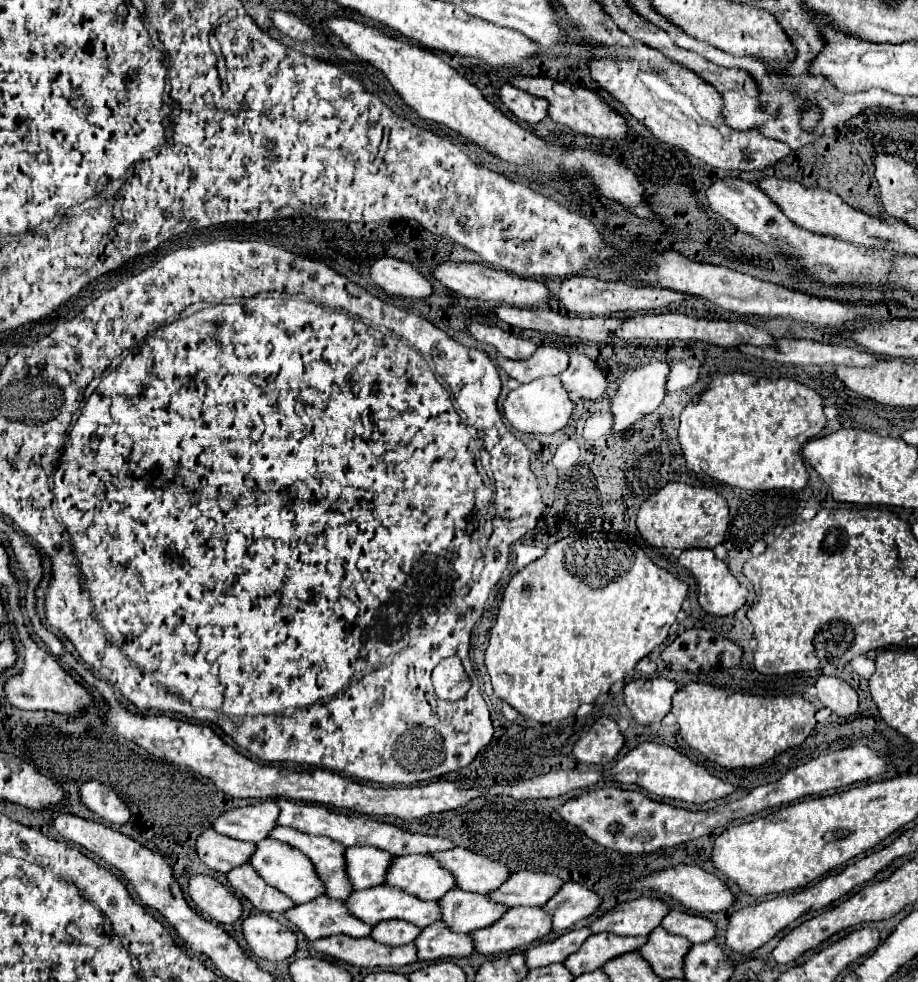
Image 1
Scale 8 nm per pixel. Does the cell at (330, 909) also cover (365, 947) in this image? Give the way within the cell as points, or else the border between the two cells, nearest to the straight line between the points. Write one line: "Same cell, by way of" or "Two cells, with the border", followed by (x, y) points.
Two cells, with the border (309, 941), (321, 940), (322, 938), (329, 938), (330, 936), (337, 936), (340, 934), (344, 934), (344, 936), (351, 936), (352, 938), (370, 937)

